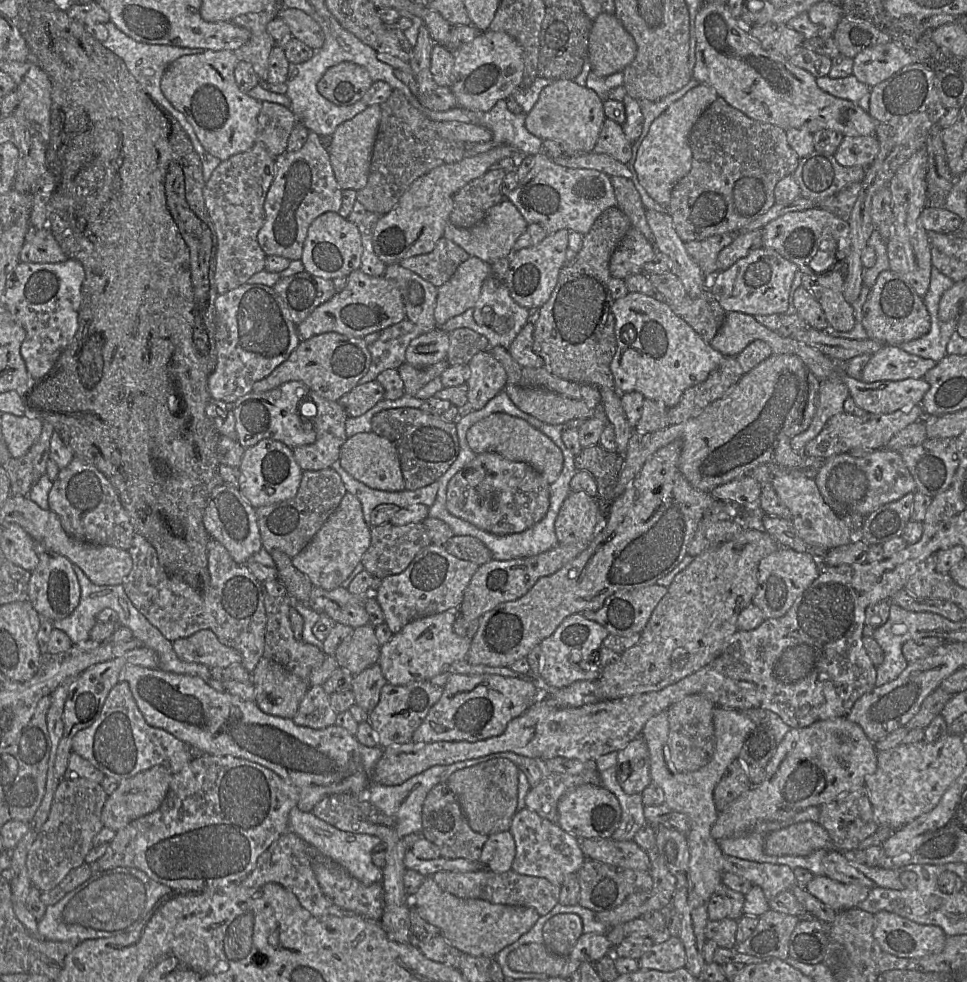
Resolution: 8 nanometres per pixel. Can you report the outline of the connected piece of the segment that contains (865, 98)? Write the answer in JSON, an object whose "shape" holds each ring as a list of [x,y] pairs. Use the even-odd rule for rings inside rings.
{"shape":[[[853,74],[838,79],[825,76],[817,78],[816,83],[822,91],[834,97],[849,100],[869,113],[871,88],[860,82]]]}

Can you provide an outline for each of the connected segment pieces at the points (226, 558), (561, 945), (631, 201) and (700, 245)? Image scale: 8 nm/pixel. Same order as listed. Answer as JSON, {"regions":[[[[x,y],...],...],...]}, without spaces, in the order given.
{"regions":[[[[135,532],[127,551],[132,559],[132,569],[121,585],[135,608],[165,638],[173,642],[179,638],[191,636],[200,630],[211,630],[222,644],[240,653],[241,665],[252,673],[264,653],[266,612],[263,585],[251,574],[246,564],[235,562],[221,543],[210,538],[207,544],[210,582],[206,589],[198,591],[180,578],[167,573],[158,560],[156,550],[141,534]]],[[[574,913],[551,917],[542,928],[543,944],[552,953],[569,957],[578,938],[583,934],[581,918]]],[[[612,176],[611,184],[616,197],[616,206],[630,219],[632,227],[640,231],[655,247],[653,233],[646,219],[646,208],[630,178]]],[[[735,233],[715,235],[702,241],[689,241],[685,249],[698,264],[705,277],[713,277],[717,272],[717,258],[720,251],[731,244]]]]}

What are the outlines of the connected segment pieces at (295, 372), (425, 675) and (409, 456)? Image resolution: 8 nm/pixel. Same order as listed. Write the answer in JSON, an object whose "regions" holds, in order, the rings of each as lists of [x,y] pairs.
{"regions":[[[[326,332],[307,340],[301,340],[284,362],[277,366],[267,377],[253,384],[252,392],[266,392],[289,381],[301,381],[323,398],[337,401],[358,384],[359,380],[367,373],[370,363],[371,355],[364,338],[348,337],[336,332]]],[[[447,610],[439,614],[409,622],[398,633],[380,647],[378,664],[391,685],[407,685],[416,681],[429,681],[446,671],[454,662],[466,660],[471,639],[457,635],[453,630],[458,610]]],[[[420,408],[382,410],[371,420],[372,431],[390,440],[397,449],[405,490],[414,491],[437,481],[456,460],[460,446],[456,424]]]]}

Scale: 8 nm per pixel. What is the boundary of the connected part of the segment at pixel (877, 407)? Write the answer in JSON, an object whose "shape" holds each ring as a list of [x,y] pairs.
{"shape":[[[841,374],[856,405],[868,414],[890,414],[920,405],[930,385],[924,378],[863,382]]]}

